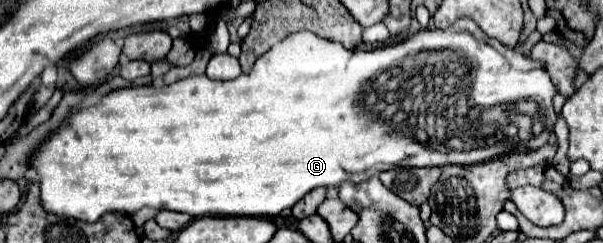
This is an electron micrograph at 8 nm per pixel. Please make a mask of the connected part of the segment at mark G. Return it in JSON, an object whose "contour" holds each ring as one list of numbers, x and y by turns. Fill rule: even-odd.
{"contour":[[461,17,451,27,443,29,425,29,411,35,407,41,397,45,379,47,371,51,351,51,341,43,331,39,323,39,311,31,297,31,287,39,275,43,267,53,263,53,251,73,243,73,229,81,213,81,207,75,191,75,187,79,179,79,173,85,163,87,127,87,111,91,101,103,81,109,69,119,69,129,57,129,49,135,49,139,41,145,41,149,33,155,31,167,39,173,41,183,41,205,45,211,55,213,65,219,77,219,95,223,103,213,119,211,119,213,135,213,143,207,153,209,169,209,181,211,191,217,199,215,279,215,283,209,293,207,303,195,313,191,315,187,331,187,341,185,343,181,361,183,379,175,381,171,393,167,443,167,443,165,475,165,489,161,493,157,511,155,511,153,529,153,543,147,553,133,553,127,559,115,553,111,553,97,557,95,557,87,547,75,545,63,533,61,519,49,509,49,507,57,503,57,495,47,487,41,479,43,475,37,475,29,479,29,471,19],[431,87,437,87,433,93],[415,121,423,125,413,127],[415,129,423,131,419,137]]}

